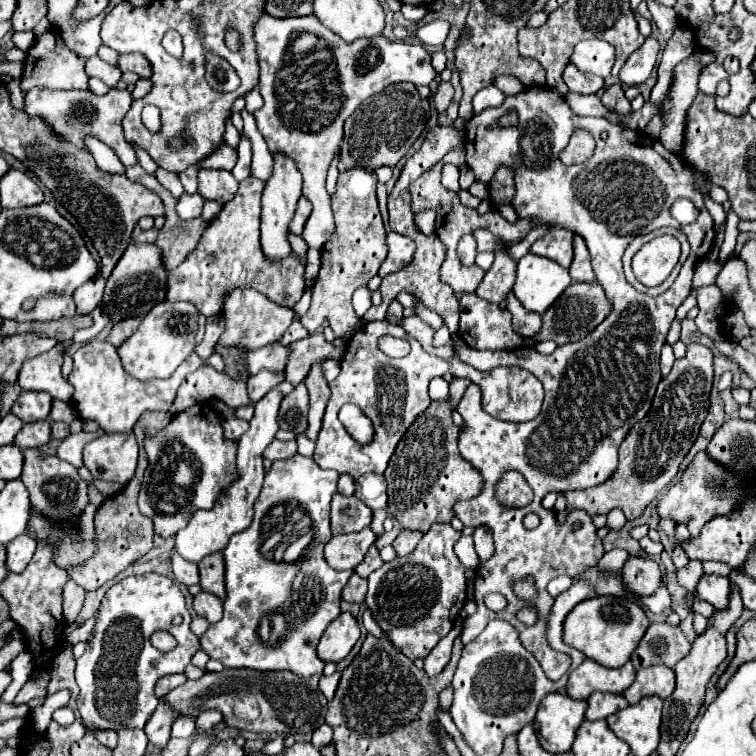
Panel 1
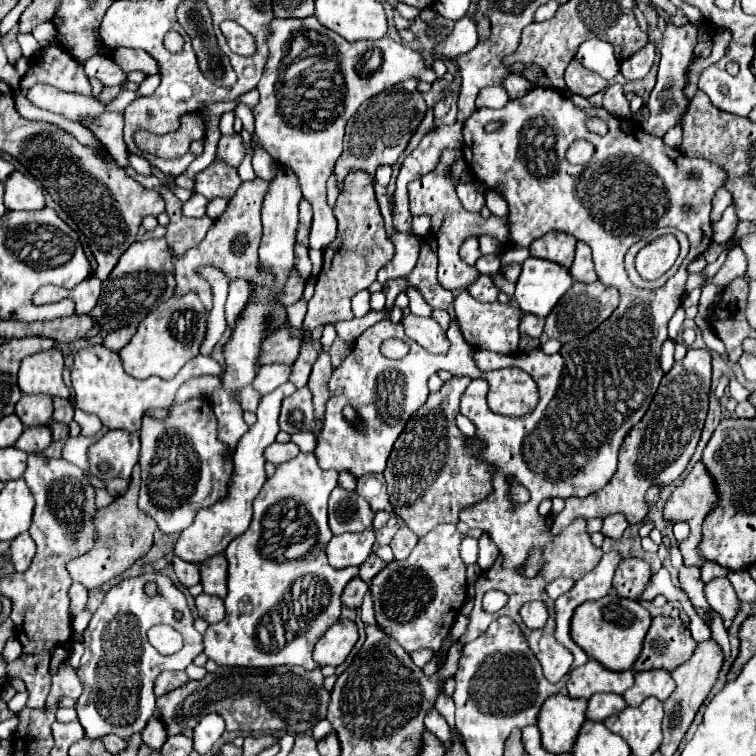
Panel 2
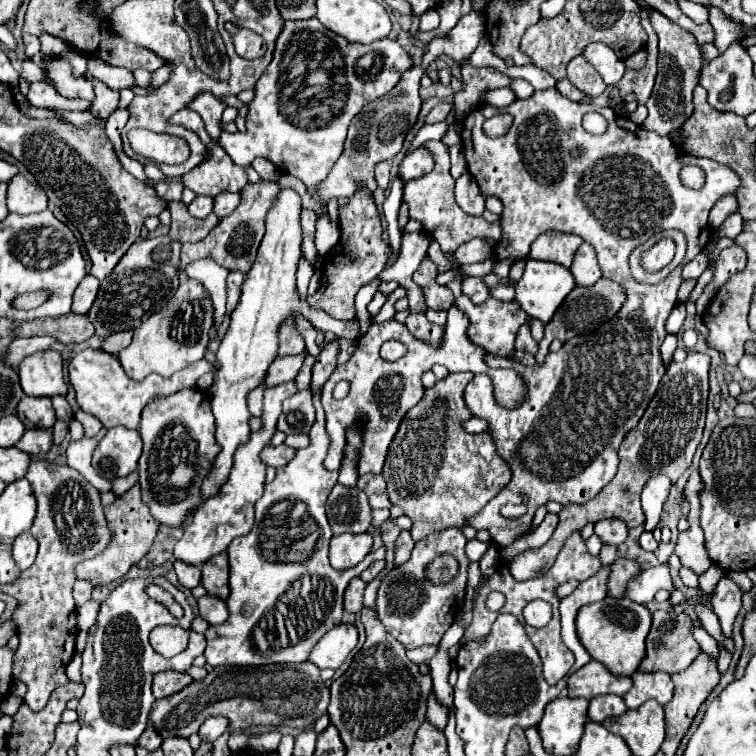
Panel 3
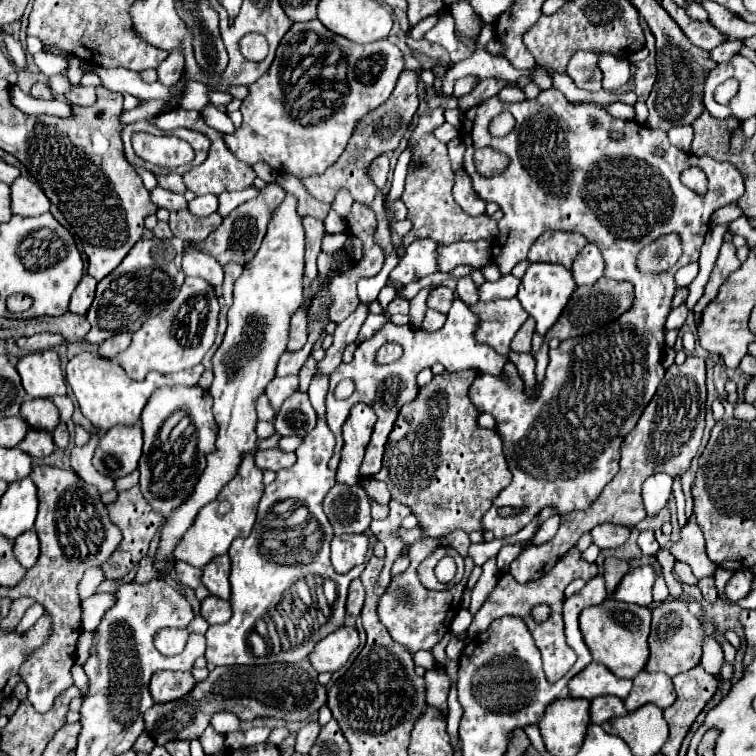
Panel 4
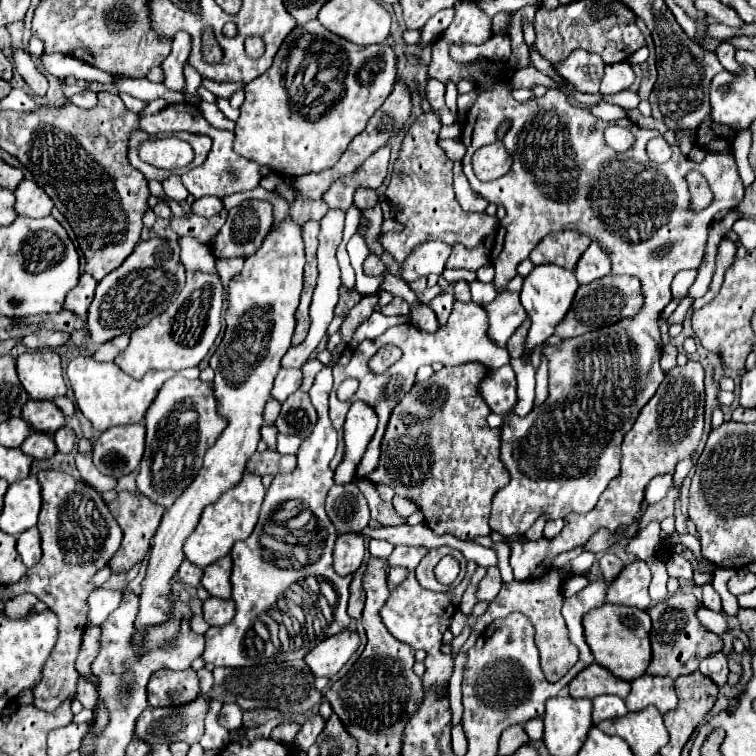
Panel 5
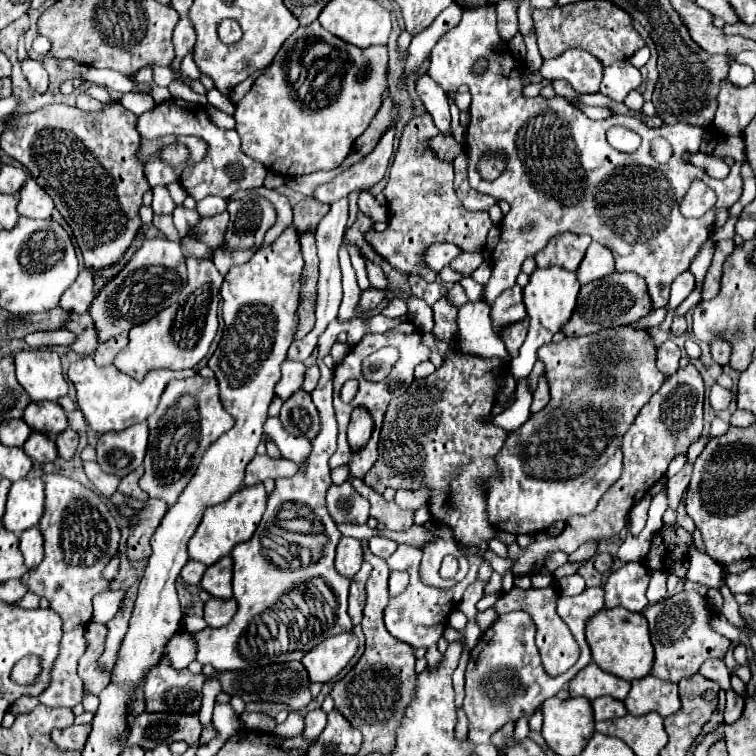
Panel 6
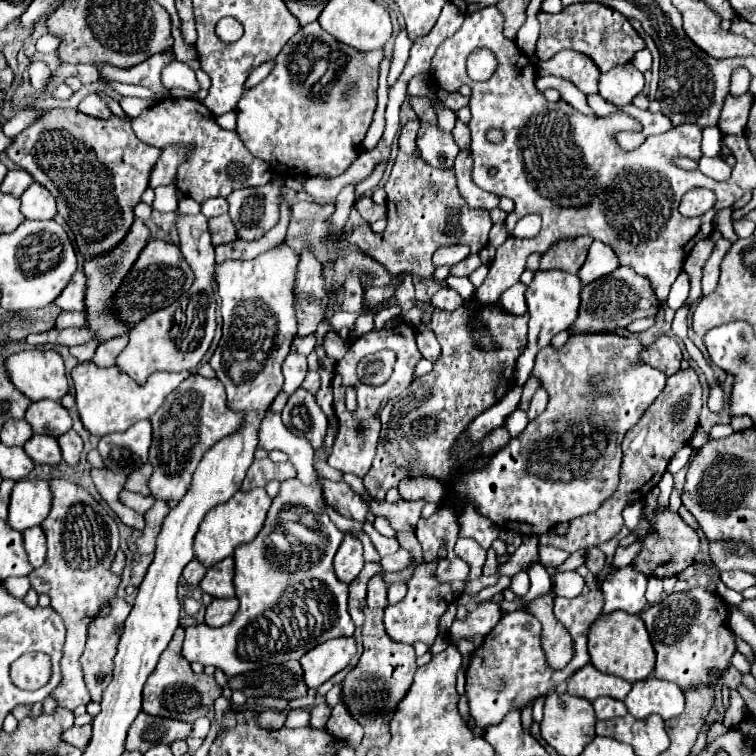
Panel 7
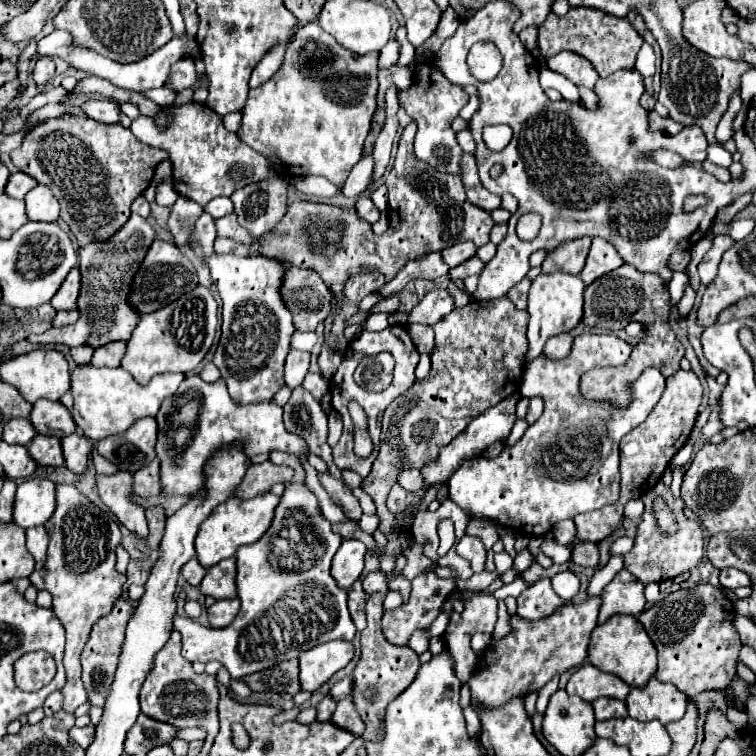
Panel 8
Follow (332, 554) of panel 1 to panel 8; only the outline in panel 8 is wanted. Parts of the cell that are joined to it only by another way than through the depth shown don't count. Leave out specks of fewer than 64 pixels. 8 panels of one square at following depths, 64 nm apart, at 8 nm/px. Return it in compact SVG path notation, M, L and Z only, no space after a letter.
M344 540L332 560L332 576L340 588L348 588L364 568L366 546L360 540Z

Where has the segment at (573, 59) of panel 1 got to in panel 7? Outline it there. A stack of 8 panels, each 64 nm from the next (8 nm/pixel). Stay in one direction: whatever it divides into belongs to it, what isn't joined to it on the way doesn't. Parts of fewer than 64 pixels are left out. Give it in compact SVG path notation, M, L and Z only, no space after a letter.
M632 63L618 65L601 74L598 93L617 107L631 104L632 99L642 92L644 75Z

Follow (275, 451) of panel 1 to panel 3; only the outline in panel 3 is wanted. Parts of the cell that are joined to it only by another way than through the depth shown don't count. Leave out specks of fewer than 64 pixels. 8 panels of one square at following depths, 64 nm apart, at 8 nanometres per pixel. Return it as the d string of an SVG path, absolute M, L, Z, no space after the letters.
M280 444L280 446L266 446L266 448L262 450L260 458L262 458L262 462L264 462L266 466L280 468L280 466L288 464L288 462L294 458L294 454L296 454L294 448L286 446L286 444Z

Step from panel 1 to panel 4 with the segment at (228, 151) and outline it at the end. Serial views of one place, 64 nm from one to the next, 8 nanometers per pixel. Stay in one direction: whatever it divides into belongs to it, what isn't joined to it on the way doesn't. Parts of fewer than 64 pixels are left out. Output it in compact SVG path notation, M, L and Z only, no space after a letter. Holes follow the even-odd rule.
M318 20L294 22L290 32L280 40L270 70L250 86L250 96L240 106L244 116L242 126L234 134L224 136L224 142L228 144L228 150L244 164L248 162L252 166L256 162L266 162L274 170L292 174L296 178L318 176L340 158L356 120L360 120L372 108L380 106L390 96L402 70L404 54L388 40L360 46L330 32ZM324 232L324 236L322 236L322 250L328 252L328 254L334 254L336 250L340 250L346 244L346 240L348 240L348 236L344 232L340 232L340 234Z

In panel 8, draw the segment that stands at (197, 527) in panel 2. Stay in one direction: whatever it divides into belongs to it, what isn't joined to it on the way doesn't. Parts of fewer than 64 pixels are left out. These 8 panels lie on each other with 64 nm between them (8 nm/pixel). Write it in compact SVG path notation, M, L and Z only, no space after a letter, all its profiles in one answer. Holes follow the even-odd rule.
M298 350L288 352L286 366L284 366L284 380L290 390L302 384L308 372L308 364L310 364L310 352L298 352ZM262 492L262 494L254 496L252 500L240 500L240 498L232 496L224 504L216 506L216 510L212 510L210 516L200 524L200 530L198 530L198 536L196 536L198 562L204 568L210 568L224 558L234 556L238 546L256 542L262 536L262 532L266 532L266 528L270 526L278 500L280 500L280 496L274 496L270 492Z

